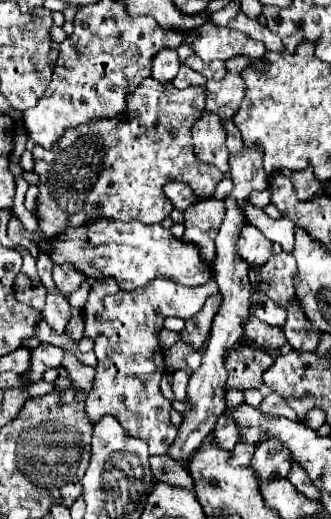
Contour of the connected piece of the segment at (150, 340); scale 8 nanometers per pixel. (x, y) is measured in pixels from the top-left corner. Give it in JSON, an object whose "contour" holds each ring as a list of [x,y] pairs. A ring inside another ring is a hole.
{"contour":[[[110,277],[92,283],[88,301],[84,305],[84,325],[86,325],[84,337],[94,339],[96,343],[94,353],[98,357],[94,387],[86,399],[86,415],[90,417],[92,423],[96,423],[104,415],[112,415],[132,437],[138,437],[148,443],[150,455],[164,455],[168,451],[168,447],[176,439],[178,429],[170,423],[172,405],[160,391],[160,379],[164,375],[164,357],[158,345],[158,333],[164,327],[162,323],[166,317],[172,317],[172,315],[182,319],[194,317],[202,309],[206,297],[216,291],[218,291],[218,285],[214,285],[214,281],[208,281],[198,287],[184,287],[174,281],[158,279],[158,281],[152,281],[150,285],[134,289],[132,293],[122,291],[118,283]]]}

